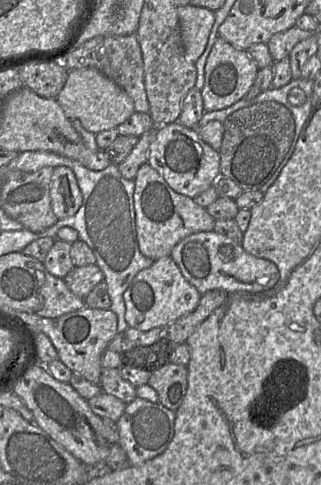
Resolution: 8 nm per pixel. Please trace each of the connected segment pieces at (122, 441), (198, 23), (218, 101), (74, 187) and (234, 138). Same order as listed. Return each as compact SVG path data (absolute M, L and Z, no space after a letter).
M136 397L126 404L122 416L116 422L119 430L119 445L127 454L131 466L139 466L163 453L174 435L176 414L160 403Z
M190 4L177 7L185 58L195 64L205 51L214 24L214 12Z
M217 38L205 65L205 81L201 90L204 112L221 110L242 99L255 82L259 68L244 50Z
M67 166L54 168L50 183L50 199L58 219L71 217L80 209L83 196L75 174Z
M273 101L252 104L230 114L223 122L219 150L220 176L230 178L243 191L260 190L272 178L298 139L297 125L285 105Z

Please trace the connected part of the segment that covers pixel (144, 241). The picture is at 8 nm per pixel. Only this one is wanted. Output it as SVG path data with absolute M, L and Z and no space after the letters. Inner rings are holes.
M148 163L140 166L134 179L134 208L140 252L156 261L170 256L172 249L185 237L214 230L215 219L192 198L177 193Z

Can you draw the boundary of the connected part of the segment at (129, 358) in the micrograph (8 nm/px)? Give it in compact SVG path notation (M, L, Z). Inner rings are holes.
M164 333L149 346L135 346L121 353L122 365L152 372L170 362L175 345Z

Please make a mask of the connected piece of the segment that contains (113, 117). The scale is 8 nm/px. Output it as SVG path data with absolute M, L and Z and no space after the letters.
M94 68L69 70L67 81L56 101L71 121L79 120L87 131L94 134L117 128L136 112L132 98L114 81Z

